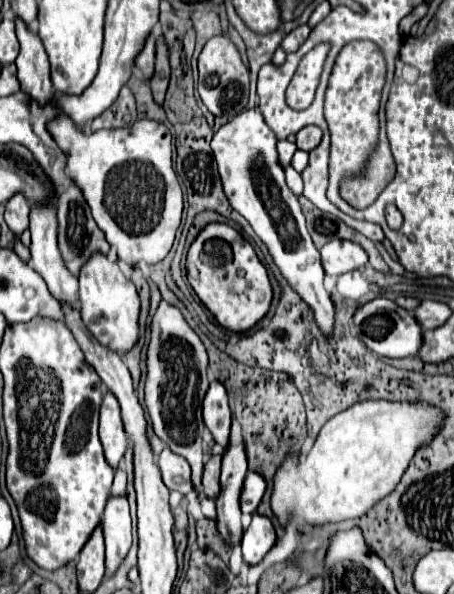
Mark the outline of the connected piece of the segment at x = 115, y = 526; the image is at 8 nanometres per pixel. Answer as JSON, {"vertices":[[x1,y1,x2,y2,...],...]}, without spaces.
{"vertices":[[110,496,102,516,106,538,106,574,112,574,128,554,132,544,130,534,130,506,126,496]]}

